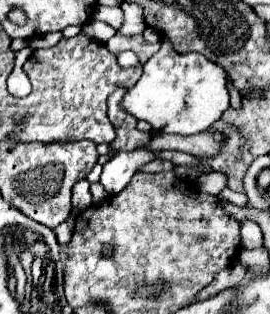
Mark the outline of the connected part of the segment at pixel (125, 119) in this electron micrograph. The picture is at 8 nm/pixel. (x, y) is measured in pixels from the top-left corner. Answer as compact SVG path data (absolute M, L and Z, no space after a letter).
M119 88L109 96L109 120L117 128L117 138L109 144L111 152L131 152L141 146L145 146L151 138L153 132L141 132L137 130L137 118L131 116L121 108L121 98L125 96L125 90Z

